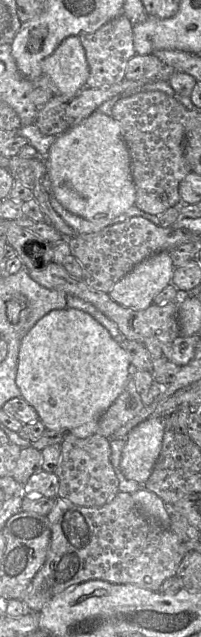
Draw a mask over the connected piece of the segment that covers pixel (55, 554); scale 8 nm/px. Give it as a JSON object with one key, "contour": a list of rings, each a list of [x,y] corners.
{"contour":[[[119,491],[110,502],[101,507],[77,506],[59,497],[55,500],[54,507],[46,515],[51,529],[46,560],[32,579],[28,590],[21,597],[29,611],[40,612],[57,594],[89,580],[104,580],[112,584],[133,584],[143,589],[159,591],[166,579],[176,575],[183,558],[180,538],[167,526],[145,516],[137,508],[131,494]]]}

